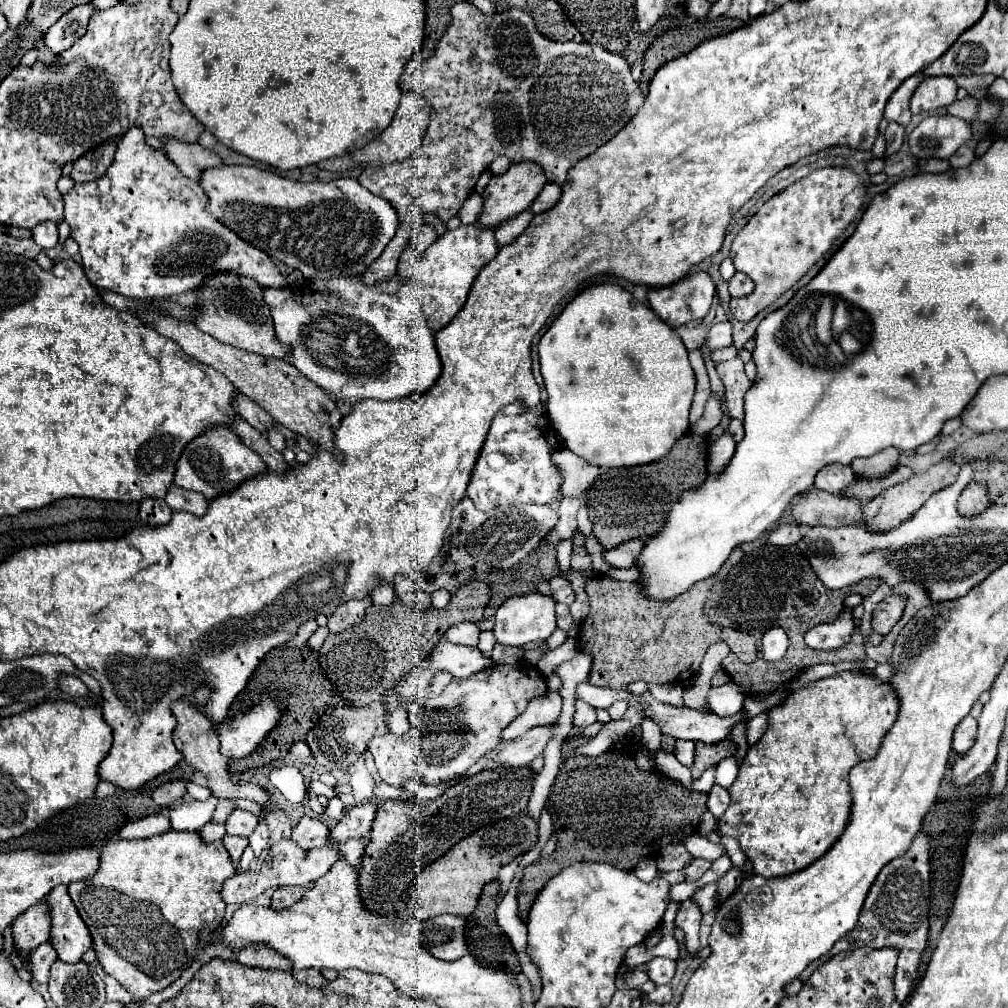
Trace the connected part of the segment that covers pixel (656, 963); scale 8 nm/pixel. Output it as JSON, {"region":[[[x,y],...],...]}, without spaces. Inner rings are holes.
{"region":[[[653,958],[645,966],[647,966],[647,976],[656,985],[663,985],[673,978],[677,964],[673,960],[669,960],[669,958]]]}

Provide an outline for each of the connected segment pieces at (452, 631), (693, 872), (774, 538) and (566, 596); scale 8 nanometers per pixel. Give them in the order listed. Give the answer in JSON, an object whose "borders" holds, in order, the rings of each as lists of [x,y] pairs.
{"borders":[[[[461,622],[461,624],[455,624],[451,626],[445,634],[447,634],[447,640],[453,642],[453,644],[461,644],[461,646],[477,646],[479,642],[479,626],[477,624],[471,624],[471,622]]],[[[691,858],[689,864],[681,870],[683,876],[685,876],[685,882],[697,882],[705,874],[707,866],[711,866],[709,860],[705,860],[705,858]]],[[[781,524],[769,534],[769,542],[775,546],[791,546],[801,540],[801,528],[797,524]]],[[[555,576],[549,580],[549,586],[551,586],[551,596],[561,602],[561,604],[573,604],[575,600],[575,594],[571,590],[571,584],[563,578],[563,576]]]]}

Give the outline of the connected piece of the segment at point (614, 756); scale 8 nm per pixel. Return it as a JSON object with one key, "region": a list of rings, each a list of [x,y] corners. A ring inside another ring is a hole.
{"region":[[[631,740],[631,746],[623,752],[571,756],[561,764],[545,804],[545,810],[553,816],[557,848],[551,856],[541,858],[541,864],[529,864],[523,870],[517,888],[521,920],[527,918],[543,884],[567,864],[593,860],[609,862],[621,870],[633,870],[641,858],[657,856],[663,846],[679,844],[687,834],[697,832],[701,814],[707,810],[707,792],[687,790],[681,782],[669,778],[657,768],[647,772],[639,770],[635,754],[637,744]],[[557,824],[561,826],[557,828]]]}

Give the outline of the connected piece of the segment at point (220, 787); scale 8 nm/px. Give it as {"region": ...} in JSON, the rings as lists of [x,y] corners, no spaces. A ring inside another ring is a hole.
{"region":[[[183,698],[183,700],[175,702],[175,704],[173,704],[173,714],[175,714],[177,720],[179,720],[179,724],[177,724],[175,732],[173,732],[175,746],[179,748],[179,752],[183,752],[187,764],[191,764],[195,770],[203,772],[203,774],[209,778],[209,788],[211,788],[211,792],[213,792],[217,798],[249,798],[249,800],[253,800],[253,802],[257,802],[257,804],[263,804],[263,802],[269,798],[269,794],[267,794],[261,786],[257,786],[257,784],[231,784],[229,774],[227,774],[227,760],[229,760],[229,758],[219,752],[219,738],[217,738],[217,734],[213,732],[209,718],[205,718],[205,716],[199,714],[197,710],[193,710],[191,704],[189,704],[189,700]]]}

